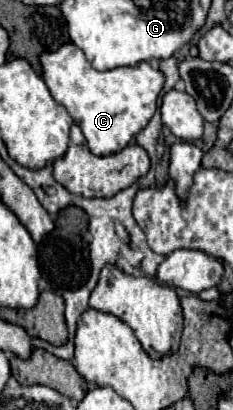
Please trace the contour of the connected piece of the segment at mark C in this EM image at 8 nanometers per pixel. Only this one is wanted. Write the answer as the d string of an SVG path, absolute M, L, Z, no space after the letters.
M72 42L62 44L54 52L42 52L40 62L42 78L52 98L68 110L74 122L82 128L88 148L98 156L122 150L128 142L132 142L132 136L138 134L156 112L156 100L162 90L164 76L148 62L100 72L90 66L84 52Z

